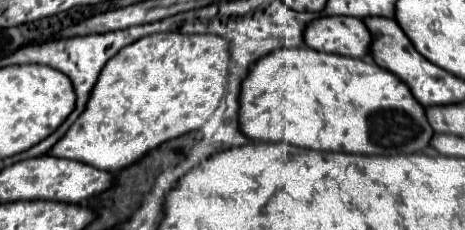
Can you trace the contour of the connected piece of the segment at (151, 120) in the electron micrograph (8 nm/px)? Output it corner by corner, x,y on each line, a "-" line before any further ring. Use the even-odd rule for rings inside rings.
176,32
144,36
106,62
86,110
48,154
118,172
166,140
200,131
212,114
220,114
222,120
214,123
225,123
224,88
231,65
232,54
224,38

